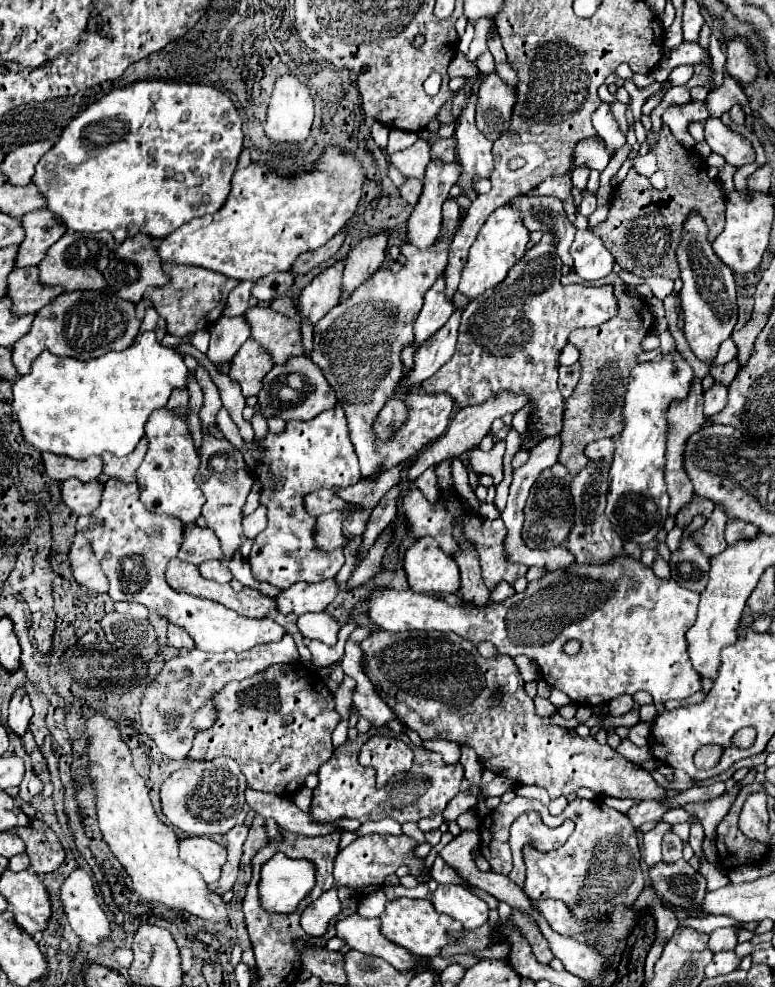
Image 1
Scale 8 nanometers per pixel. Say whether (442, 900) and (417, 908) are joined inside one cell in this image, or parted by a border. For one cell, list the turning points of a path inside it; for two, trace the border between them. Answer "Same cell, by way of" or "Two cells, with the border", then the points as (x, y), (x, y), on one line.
Two cells, with the border (429, 899), (437, 913), (442, 913), (456, 919), (458, 922), (461, 922), (462, 928)

